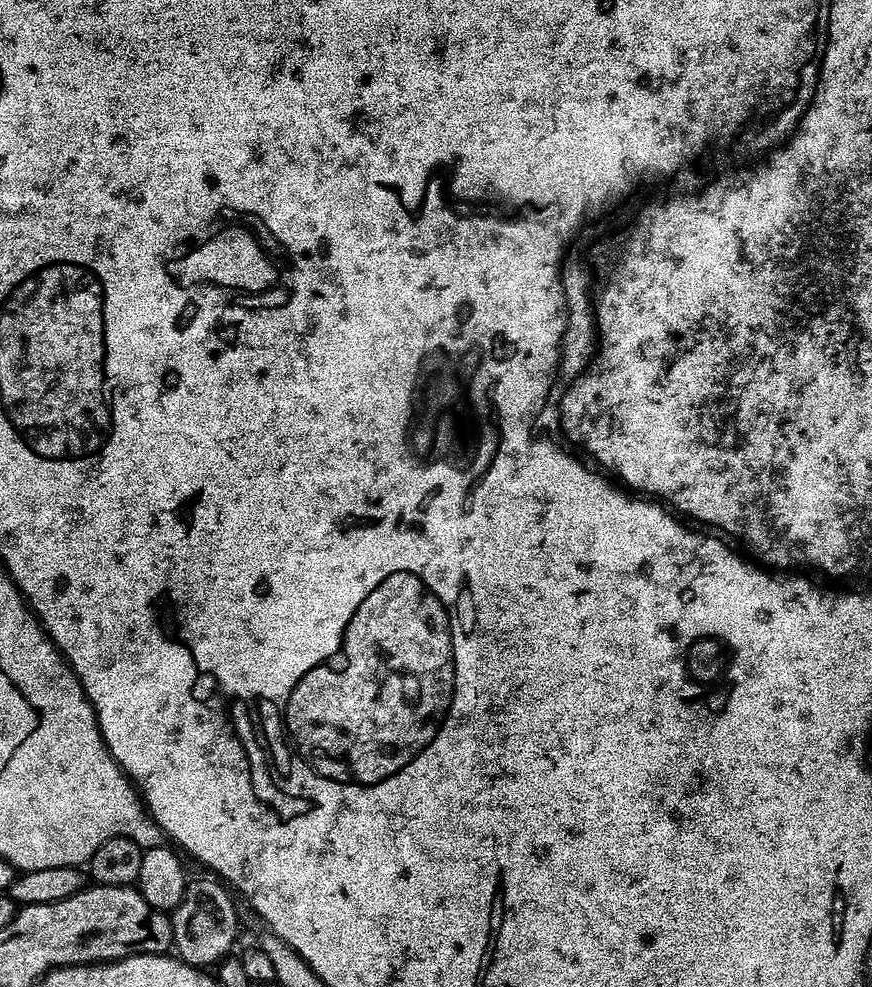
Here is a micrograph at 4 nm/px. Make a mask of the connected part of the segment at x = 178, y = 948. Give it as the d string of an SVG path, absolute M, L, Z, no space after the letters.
M189 879L182 902L170 916L175 955L201 970L207 969L207 964L218 963L236 940L236 908L228 897L229 889L219 879L208 879L212 880Z

